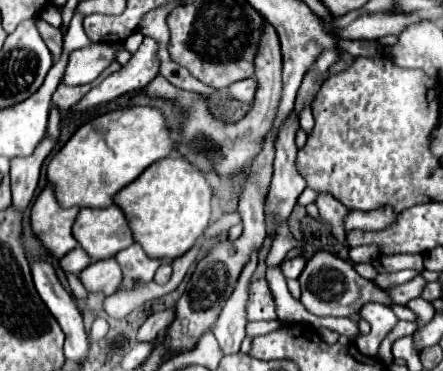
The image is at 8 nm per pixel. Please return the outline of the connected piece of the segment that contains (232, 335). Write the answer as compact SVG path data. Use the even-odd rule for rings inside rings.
M258 249L252 251L250 261L246 263L246 267L240 273L240 279L238 279L238 285L236 285L234 293L226 301L226 305L224 305L216 325L212 329L212 333L218 339L218 345L220 345L224 355L238 353L240 343L246 335L246 331L244 331L244 327L246 327L244 301L248 299L248 283L250 283L250 277L252 277L254 269L256 269L256 263L258 263Z

